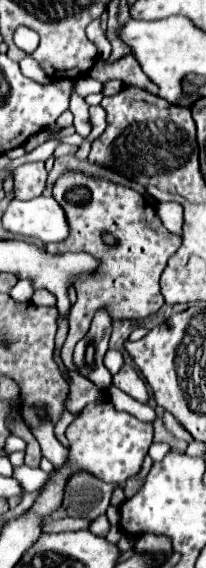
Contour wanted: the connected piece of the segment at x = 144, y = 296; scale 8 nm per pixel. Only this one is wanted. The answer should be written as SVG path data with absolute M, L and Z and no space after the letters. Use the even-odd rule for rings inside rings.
M66 170L54 182L52 196L68 216L70 236L64 242L46 244L48 252L90 252L104 264L104 276L92 276L92 280L80 280L80 284L76 284L78 302L70 310L70 332L62 346L64 366L76 370L72 364L74 346L86 336L90 320L100 308L104 308L112 320L140 320L160 310L164 304L160 276L168 256L180 248L180 236L164 228L156 208L150 202L146 204L142 194L104 178ZM102 232L112 232L118 238L118 244L108 248L102 242Z

